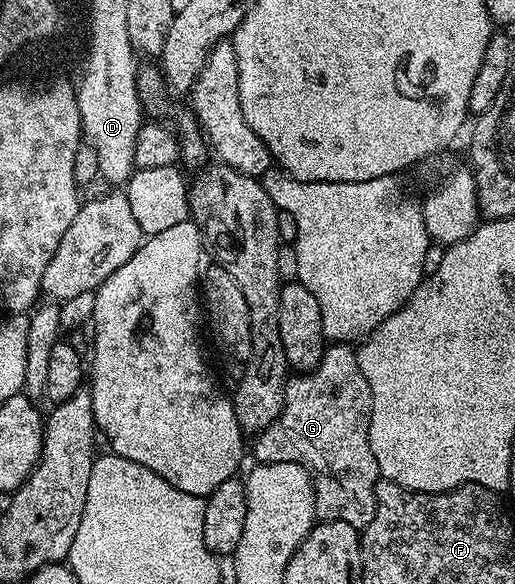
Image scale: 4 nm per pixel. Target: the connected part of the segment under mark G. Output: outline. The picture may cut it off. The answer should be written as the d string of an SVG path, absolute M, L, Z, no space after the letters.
M331 344L324 349L323 359L317 364L315 370L296 373L288 377L285 388L285 400L283 410L279 413L279 418L269 424L254 439L256 463L260 462L296 462L305 467L311 474L311 483L315 486L315 516L319 522L344 522L356 528L362 528L370 524L375 511L375 486L381 480L377 460L373 460L373 448L369 448L369 420L371 419L371 393L369 392L369 380L365 380L365 375L361 373L358 353L347 344Z

